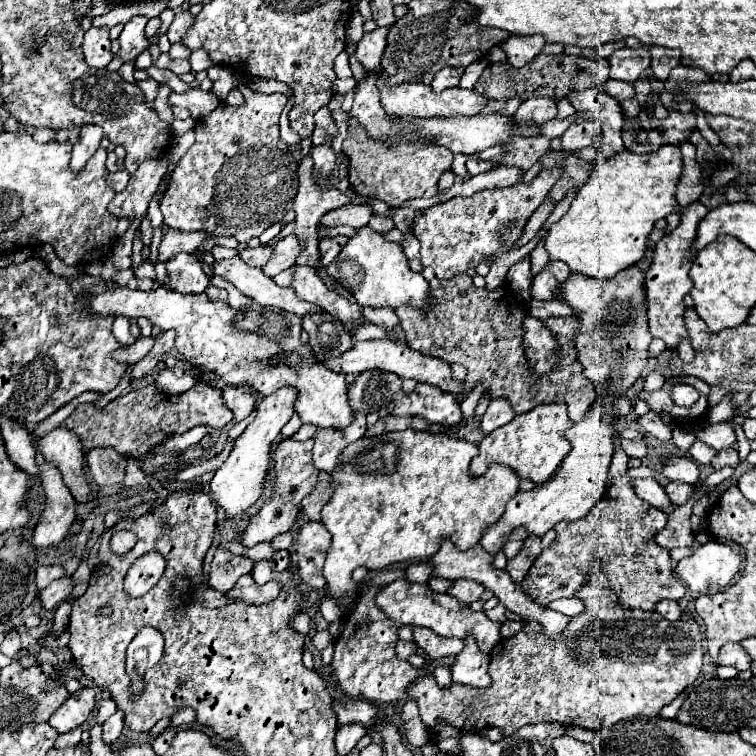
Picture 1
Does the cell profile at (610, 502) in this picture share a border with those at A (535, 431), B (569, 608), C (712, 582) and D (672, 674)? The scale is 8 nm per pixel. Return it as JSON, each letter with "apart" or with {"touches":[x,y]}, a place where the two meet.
{"A":"apart","B":{"touches":[560,598]},"C":{"touches":[679,578]},"D":{"touches":[610,586]}}

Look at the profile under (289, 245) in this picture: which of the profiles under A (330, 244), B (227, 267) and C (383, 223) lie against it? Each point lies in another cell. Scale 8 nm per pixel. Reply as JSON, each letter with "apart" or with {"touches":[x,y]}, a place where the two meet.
{"A":"apart","B":{"touches":[265,274]},"C":"apart"}

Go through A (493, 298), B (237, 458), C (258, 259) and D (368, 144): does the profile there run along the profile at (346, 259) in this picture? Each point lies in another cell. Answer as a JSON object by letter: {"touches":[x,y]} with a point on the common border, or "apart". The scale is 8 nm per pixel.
{"A":{"touches":[414,306]},"B":"apart","C":"apart","D":"apart"}

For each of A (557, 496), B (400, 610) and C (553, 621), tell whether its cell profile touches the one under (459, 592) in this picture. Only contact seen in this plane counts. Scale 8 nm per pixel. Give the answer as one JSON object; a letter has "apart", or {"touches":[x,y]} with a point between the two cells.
{"A":"apart","B":{"touches":[456,599]},"C":{"touches":[471,580]}}

